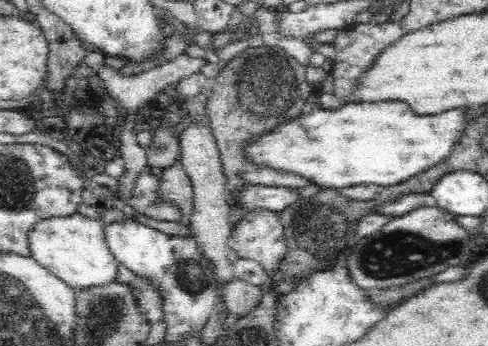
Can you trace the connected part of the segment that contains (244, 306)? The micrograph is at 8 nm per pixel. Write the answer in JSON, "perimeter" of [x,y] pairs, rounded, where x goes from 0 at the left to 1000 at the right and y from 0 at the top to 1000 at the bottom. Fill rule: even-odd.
{"perimeter":[[[475,803],[457,832],[457,861],[469,905],[482,916],[504,913],[537,870],[539,841],[529,827]]]}

